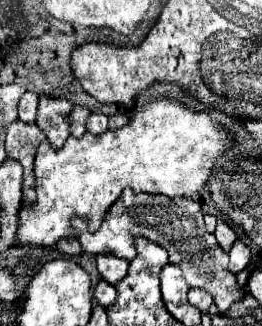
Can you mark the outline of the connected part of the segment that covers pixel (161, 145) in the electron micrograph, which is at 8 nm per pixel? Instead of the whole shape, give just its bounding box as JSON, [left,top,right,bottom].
[16,97,242,247]

